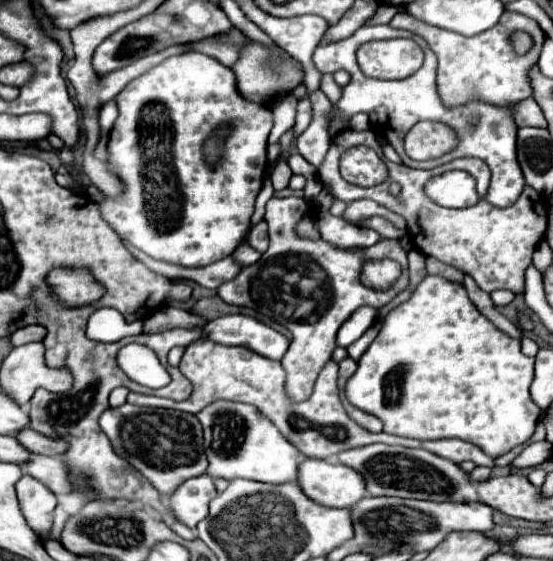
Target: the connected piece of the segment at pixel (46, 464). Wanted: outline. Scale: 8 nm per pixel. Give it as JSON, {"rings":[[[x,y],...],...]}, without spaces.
{"rings":[[[35,454],[31,458],[31,462],[27,462],[23,466],[23,472],[27,472],[33,478],[41,480],[55,494],[69,494],[69,492],[73,492],[73,486],[69,486],[69,468],[65,466],[63,458]]]}

